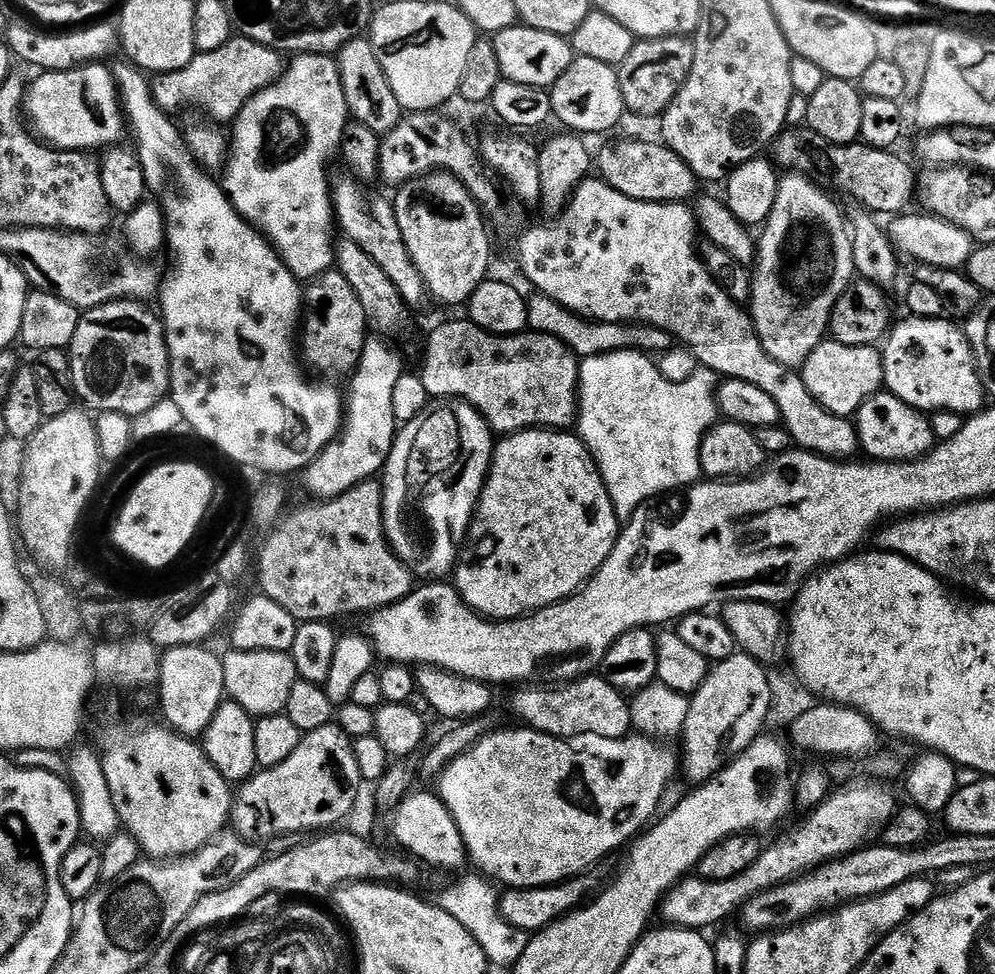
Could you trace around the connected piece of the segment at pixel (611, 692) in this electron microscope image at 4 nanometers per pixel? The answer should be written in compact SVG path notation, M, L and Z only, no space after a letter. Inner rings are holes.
M589 674L580 677L579 680L561 683L559 686L528 686L523 690L513 692L516 693L512 696L512 712L516 716L521 716L527 726L524 726L524 728L512 728L509 732L503 732L503 730L491 732L488 736L481 738L470 750L462 753L454 762L450 762L450 766L444 769L438 777L438 783L440 783L438 795L454 818L454 822L464 839L464 848L468 852L469 861L473 865L477 864L486 875L493 876L494 879L501 880L502 883L509 884L512 888L540 890L545 886L555 886L561 882L568 882L579 877L584 874L584 871L591 864L598 863L603 856L610 855L615 848L622 847L621 849L623 849L637 833L647 829L650 821L657 815L656 807L659 806L660 799L663 798L664 791L668 788L668 783L675 778L676 772L678 776L678 756L677 753L675 756L668 748L659 748L656 745L659 743L655 739L643 734L629 734L622 740L618 738L602 738L594 734L564 739L559 736L548 736L545 732L540 732L540 726L544 726L544 722L546 722L546 714L570 712L570 704L621 704L626 699L625 695L617 691L608 680L604 679L603 675ZM533 726L538 726L538 732L532 731Z

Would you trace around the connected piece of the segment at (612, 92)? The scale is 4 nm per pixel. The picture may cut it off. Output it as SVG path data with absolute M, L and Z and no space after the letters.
M576 58L571 61L568 65L568 69L561 74L560 77L557 78L556 83L553 84L550 88L550 112L553 116L556 115L558 119L561 120L562 123L565 124L565 129L571 130L576 134L585 134L584 132L608 132L612 127L615 126L616 123L620 120L620 115L625 115L626 109L624 107L624 99L620 97L620 91L618 89L618 72L615 67L611 64L603 64L602 62L598 62L597 60L586 60L583 58Z

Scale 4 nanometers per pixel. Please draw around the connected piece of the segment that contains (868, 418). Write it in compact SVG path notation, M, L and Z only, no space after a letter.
M877 394L856 411L854 423L860 437L860 447L865 457L876 462L903 462L919 460L928 455L934 447L932 424L919 408L912 408L906 402L897 400L891 394Z

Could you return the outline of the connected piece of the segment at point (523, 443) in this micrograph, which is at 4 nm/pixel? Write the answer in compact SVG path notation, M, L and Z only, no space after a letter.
M564 430L514 432L495 445L474 519L467 529L468 545L465 548L463 545L454 569L456 591L473 612L479 612L485 618L496 622L514 620L549 604L557 604L559 600L567 600L564 572L584 572L584 508L580 508L576 488L564 480L564 468L512 468L512 460L516 460L516 456L528 456L528 452L536 452L536 456L559 454L576 460L582 470L594 468L583 440L579 435L568 434Z

